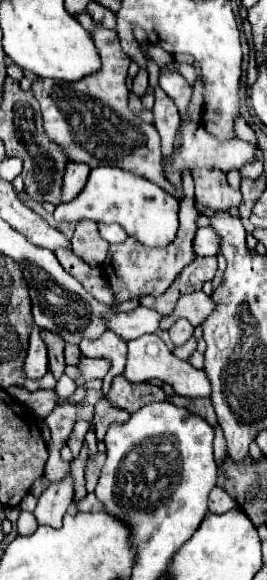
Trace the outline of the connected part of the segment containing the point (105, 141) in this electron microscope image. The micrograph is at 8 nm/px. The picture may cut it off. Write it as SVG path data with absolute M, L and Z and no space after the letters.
M97 27L97 31L93 33L93 41L103 61L99 73L93 73L73 83L37 79L31 85L43 111L45 133L49 135L49 139L53 139L57 145L65 149L69 161L87 163L89 167L99 167L99 165L121 167L125 171L131 171L135 175L141 175L157 183L159 187L163 187L167 193L171 193L181 201L185 195L183 189L175 189L163 175L161 145L155 125L143 123L127 107L129 89L125 85L125 79L131 57L123 53L115 31Z

